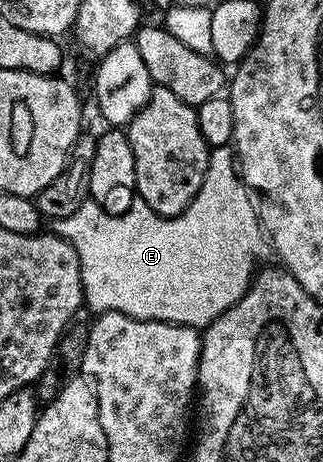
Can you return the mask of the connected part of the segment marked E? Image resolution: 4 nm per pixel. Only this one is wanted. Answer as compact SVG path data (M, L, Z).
M229 152L210 153L209 167L207 168L207 176L203 180L203 188L199 188L193 203L183 213L176 214L174 218L159 217L159 215L153 213L151 208L147 208L145 202L140 200L134 201L132 208L122 214L109 214L98 202L86 200L79 204L79 208L75 208L75 212L71 212L71 216L56 219L55 233L61 238L66 238L79 256L81 283L85 293L84 305L88 309L90 306L93 312L114 310L132 318L141 318L144 322L174 322L180 326L204 328L210 326L220 314L227 312L227 308L231 308L249 291L253 276L259 269L257 261L264 256L265 246L267 250L267 238L261 229L261 221L257 219L257 207L254 199L251 197L250 191L245 189L238 167L235 165L234 155L225 153Z

